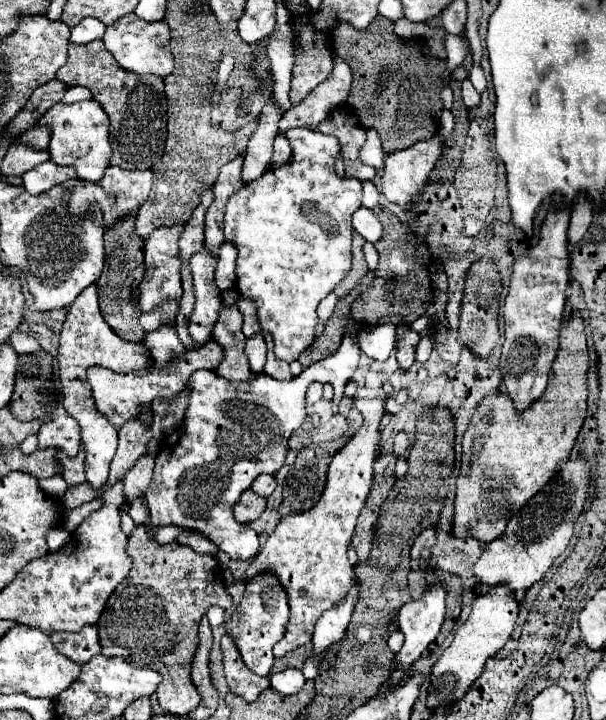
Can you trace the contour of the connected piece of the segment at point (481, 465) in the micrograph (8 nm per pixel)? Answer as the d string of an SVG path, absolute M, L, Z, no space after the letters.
M573 312L561 324L559 336L559 356L553 362L549 372L549 384L545 394L533 402L527 410L517 410L507 392L491 392L477 406L471 424L463 436L463 456L461 456L461 474L457 478L457 498L455 498L455 522L453 534L463 538L471 534L483 544L493 542L497 536L505 532L509 514L515 514L519 508L527 504L531 496L535 496L557 472L557 464L569 458L579 430L583 426L587 414L587 374L589 374L589 352L585 340L585 326L579 312Z

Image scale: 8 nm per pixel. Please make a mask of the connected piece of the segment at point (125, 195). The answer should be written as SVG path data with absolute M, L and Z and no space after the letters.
M109 166L103 174L101 180L97 182L83 182L83 180L69 180L63 184L63 188L69 190L69 212L81 216L91 204L99 204L101 212L103 212L103 222L105 226L117 222L121 216L127 216L131 210L139 208L149 192L151 192L151 184L153 184L153 172L151 170L123 170L117 166Z

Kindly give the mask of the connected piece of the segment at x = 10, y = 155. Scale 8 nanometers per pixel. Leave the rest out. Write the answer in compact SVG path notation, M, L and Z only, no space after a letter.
M13 142L3 158L1 174L23 176L27 170L35 168L45 160L49 160L49 150L33 150L21 142Z

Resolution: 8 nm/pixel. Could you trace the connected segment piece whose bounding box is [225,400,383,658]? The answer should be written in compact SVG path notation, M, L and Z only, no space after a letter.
M357 400L355 406L363 414L361 430L343 446L331 460L327 472L327 486L315 508L301 514L283 516L269 536L267 544L253 558L247 572L237 580L231 570L225 570L225 584L233 586L235 582L251 582L259 574L277 576L289 600L289 624L281 642L275 644L273 654L277 658L285 656L293 648L299 648L311 642L315 622L321 612L329 606L337 604L345 592L349 592L349 584L353 582L353 566L347 558L347 548L351 544L351 536L355 532L357 516L369 496L373 462L377 458L377 450L381 446L379 422L383 418L383 402L381 400Z

